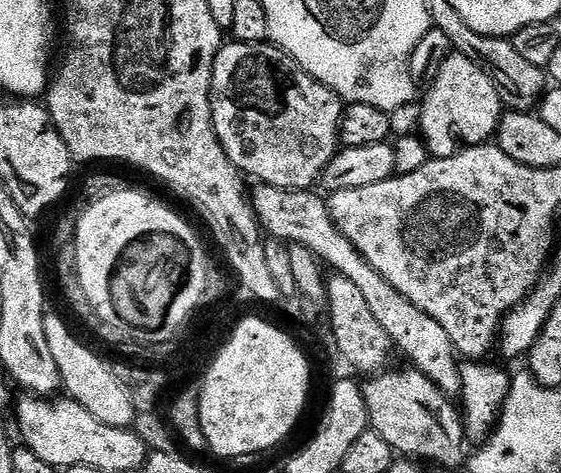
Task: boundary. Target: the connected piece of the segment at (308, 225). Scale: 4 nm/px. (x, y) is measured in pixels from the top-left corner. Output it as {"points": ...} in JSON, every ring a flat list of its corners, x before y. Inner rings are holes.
{"points":[[257,183,254,188,251,191,251,202,262,232,274,240,288,241,290,244,311,249,326,268,333,267,329,269,347,277,347,281,353,282,362,291,371,314,379,320,379,325,383,325,394,348,400,354,401,351,405,354,405,359,409,362,406,364,412,370,423,373,423,377,435,381,444,395,460,396,461,363,443,325,427,317,427,313,423,313,419,305,411,305,411,301,407,301,407,297,403,297,403,293,399,293,399,289,395,289,391,281,383,277,383,273,379,273,361,256,359,249,355,249,355,245,351,245,351,241,347,241,347,237,335,225,328,202,313,195,312,190,288,191,266,183]]}

